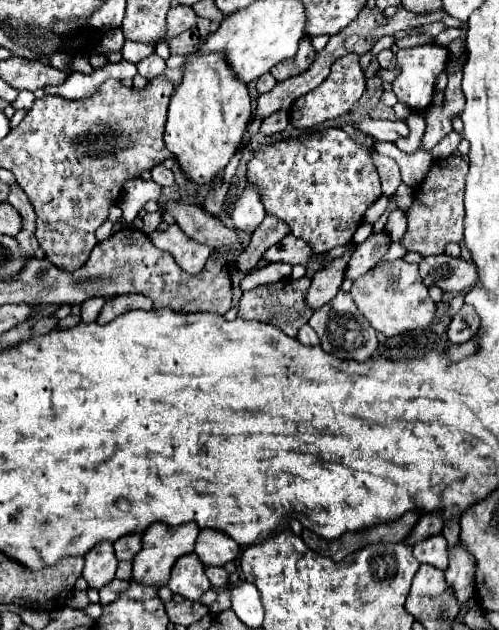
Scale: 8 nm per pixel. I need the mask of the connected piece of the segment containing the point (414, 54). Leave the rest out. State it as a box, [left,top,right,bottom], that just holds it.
[393,43,449,111]

